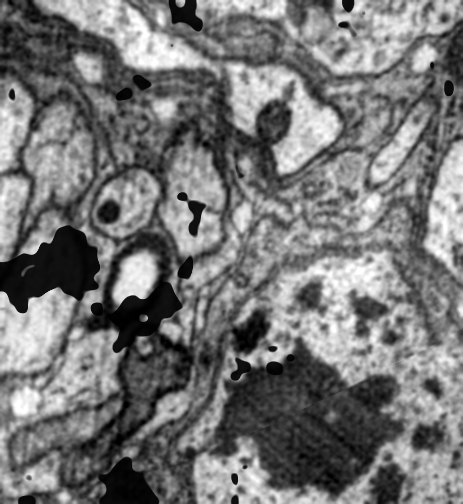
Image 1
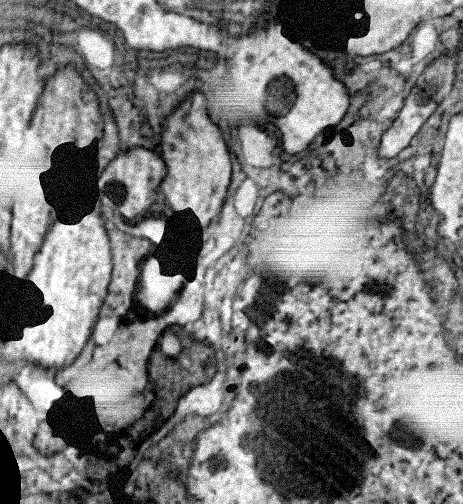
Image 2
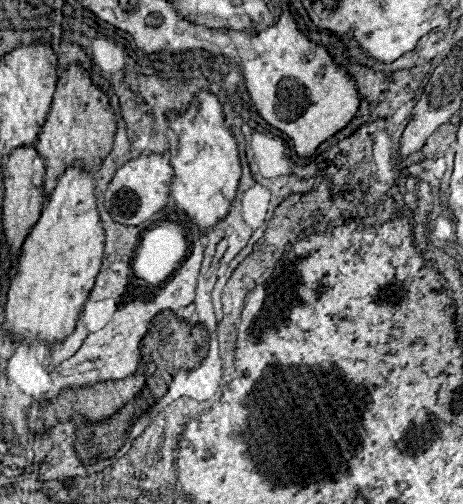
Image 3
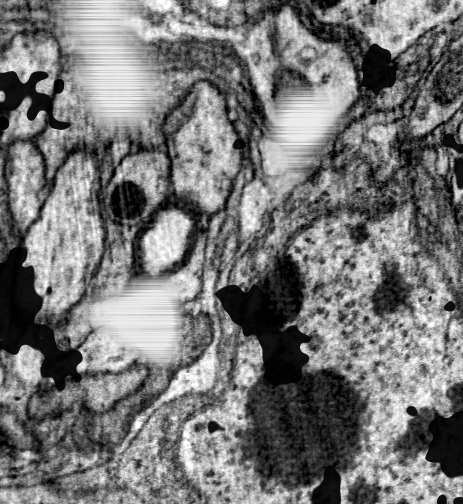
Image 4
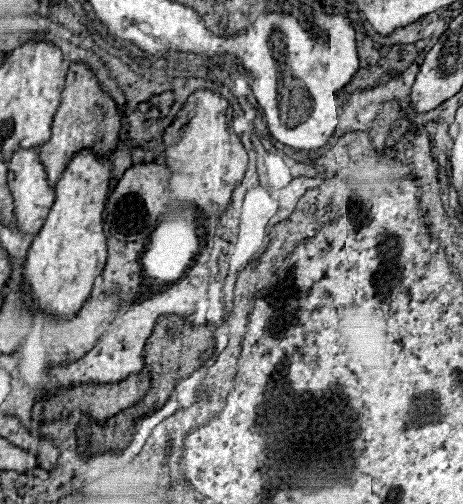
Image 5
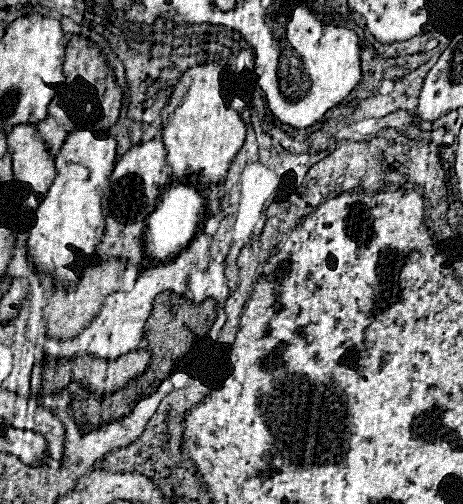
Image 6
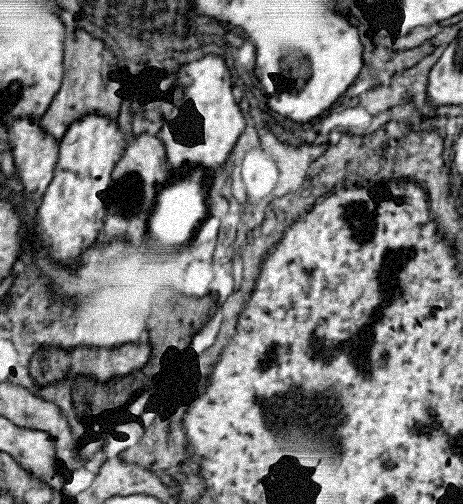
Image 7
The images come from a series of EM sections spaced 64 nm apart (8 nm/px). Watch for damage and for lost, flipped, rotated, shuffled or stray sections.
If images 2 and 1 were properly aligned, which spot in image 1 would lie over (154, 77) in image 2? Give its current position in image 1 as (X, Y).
(150, 94)

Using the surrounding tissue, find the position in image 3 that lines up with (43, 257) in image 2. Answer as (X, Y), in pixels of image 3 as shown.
(33, 247)

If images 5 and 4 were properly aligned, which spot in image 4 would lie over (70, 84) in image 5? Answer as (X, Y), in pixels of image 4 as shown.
(68, 67)

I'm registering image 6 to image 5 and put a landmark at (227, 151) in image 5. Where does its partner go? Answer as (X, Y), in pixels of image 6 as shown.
(225, 134)

